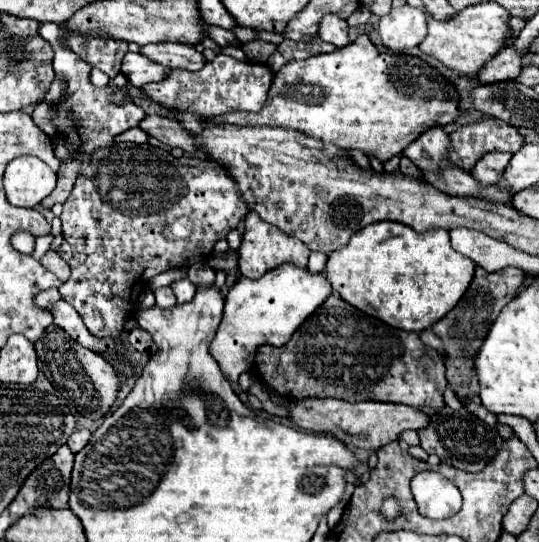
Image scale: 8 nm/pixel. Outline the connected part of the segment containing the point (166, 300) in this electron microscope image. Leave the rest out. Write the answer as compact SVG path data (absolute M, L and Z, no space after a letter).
M160 287L160 289L154 291L154 295L156 295L156 305L158 307L170 309L170 307L176 305L176 297L174 297L174 293L172 293L170 287Z

